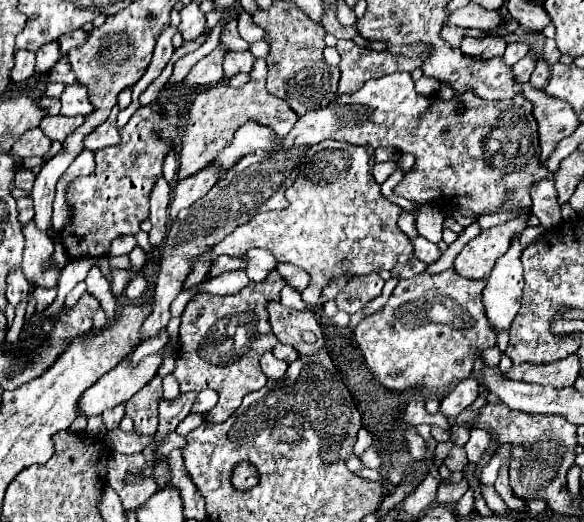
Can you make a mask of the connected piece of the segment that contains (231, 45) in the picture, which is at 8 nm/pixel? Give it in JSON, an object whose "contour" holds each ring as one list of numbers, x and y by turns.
{"contour":[[238,18,228,20,228,24,222,28,220,42,226,44,228,50,236,50,236,52,244,52,250,48,250,44,244,38,240,38,240,34,238,34]]}

